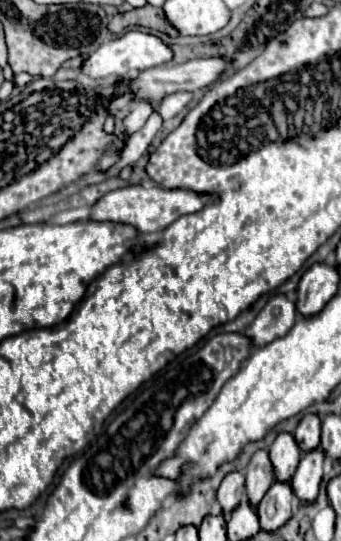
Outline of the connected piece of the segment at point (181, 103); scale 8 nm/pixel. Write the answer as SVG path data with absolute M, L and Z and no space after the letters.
M178 92L178 94L166 96L162 100L162 104L160 104L160 110L158 110L160 116L162 116L162 120L170 120L176 114L180 114L190 104L192 96L194 96L194 92Z

